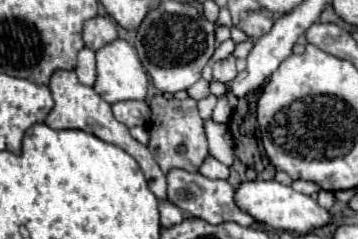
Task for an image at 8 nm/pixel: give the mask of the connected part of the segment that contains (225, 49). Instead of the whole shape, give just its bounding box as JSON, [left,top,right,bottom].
[212,40,234,62]

